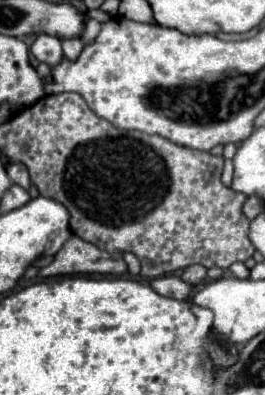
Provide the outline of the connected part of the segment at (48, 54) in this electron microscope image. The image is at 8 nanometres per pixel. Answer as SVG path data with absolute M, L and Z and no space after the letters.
M36 36L30 52L36 56L36 60L46 62L48 66L54 66L62 60L62 46L60 40L56 40L56 36Z

